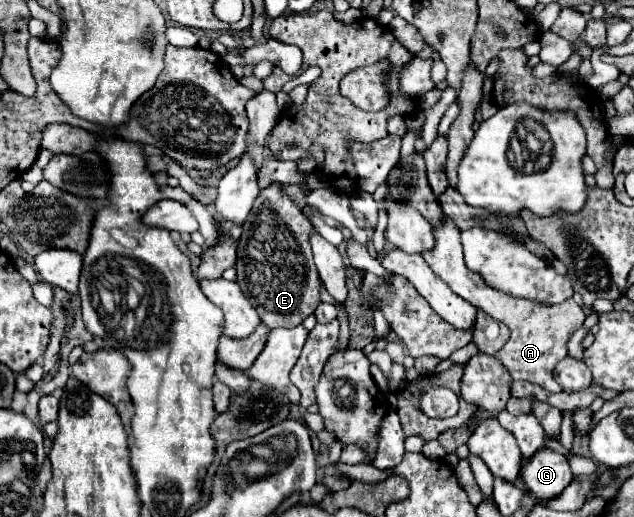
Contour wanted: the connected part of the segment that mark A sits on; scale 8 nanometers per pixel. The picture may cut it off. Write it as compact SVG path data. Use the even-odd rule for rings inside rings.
M446 220L442 226L434 228L434 238L436 238L434 250L422 254L426 264L432 268L432 272L440 276L444 282L448 282L448 286L456 296L464 298L474 308L486 312L494 320L508 326L510 338L504 344L504 348L496 352L496 358L504 362L512 380L528 380L532 384L542 386L548 392L562 392L552 372L554 372L554 366L568 354L566 344L570 334L584 324L586 314L582 312L582 308L574 302L573 298L564 300L562 304L556 304L556 306L538 306L534 302L524 302L522 298L510 298L506 294L500 294L498 290L486 286L482 278L478 278L466 268L462 258L460 230L452 222Z

